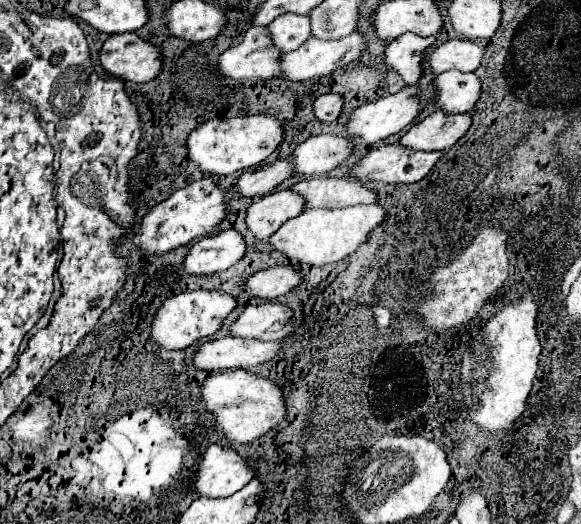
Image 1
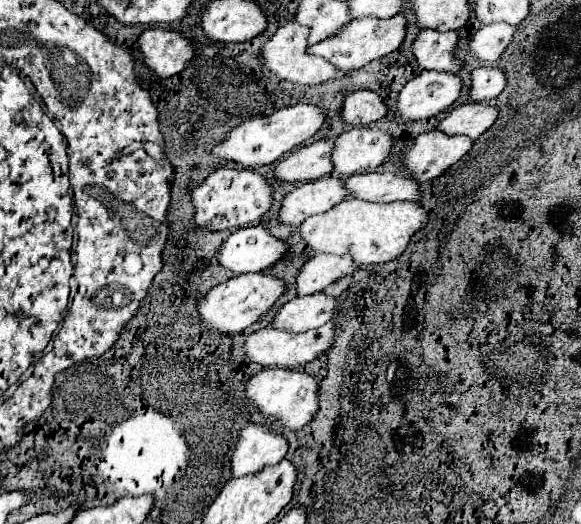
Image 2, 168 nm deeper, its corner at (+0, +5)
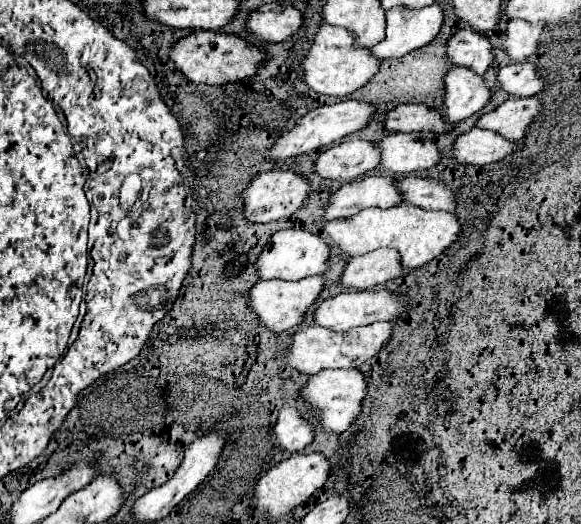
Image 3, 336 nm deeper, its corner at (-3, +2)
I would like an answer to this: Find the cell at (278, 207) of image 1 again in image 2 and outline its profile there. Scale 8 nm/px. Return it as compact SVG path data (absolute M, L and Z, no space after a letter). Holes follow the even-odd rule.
M322 177L290 191L284 197L278 219L288 225L302 225L306 217L326 213L346 197L350 197L350 191L344 187L344 179Z

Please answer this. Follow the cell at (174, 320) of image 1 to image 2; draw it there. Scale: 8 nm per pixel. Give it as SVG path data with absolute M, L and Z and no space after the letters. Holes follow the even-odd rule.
M246 273L228 279L220 287L214 287L198 305L198 311L204 327L220 333L242 333L254 323L258 323L284 293L286 283L282 279L268 273Z

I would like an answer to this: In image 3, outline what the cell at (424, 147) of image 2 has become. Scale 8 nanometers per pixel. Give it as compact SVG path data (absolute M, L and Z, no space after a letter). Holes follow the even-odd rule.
M473 128L465 134L459 134L451 144L451 158L457 164L491 164L507 158L513 150L517 150L517 142L505 140L503 136Z

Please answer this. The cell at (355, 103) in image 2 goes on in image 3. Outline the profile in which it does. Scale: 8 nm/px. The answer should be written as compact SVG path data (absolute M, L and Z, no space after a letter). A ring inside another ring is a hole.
M397 104L383 118L383 126L393 132L447 132L451 124L421 104Z

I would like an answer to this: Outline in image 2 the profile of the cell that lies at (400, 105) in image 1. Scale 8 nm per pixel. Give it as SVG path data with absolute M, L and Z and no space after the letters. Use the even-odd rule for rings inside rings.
M422 71L418 77L406 83L406 87L398 95L398 117L402 121L410 119L430 119L442 111L446 111L462 91L462 79L458 75L446 71Z

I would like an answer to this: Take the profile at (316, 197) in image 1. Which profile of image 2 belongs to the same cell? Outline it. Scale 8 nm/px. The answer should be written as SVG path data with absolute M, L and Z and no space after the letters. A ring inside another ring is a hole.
M356 173L346 179L352 197L376 203L420 201L420 183L402 173Z

